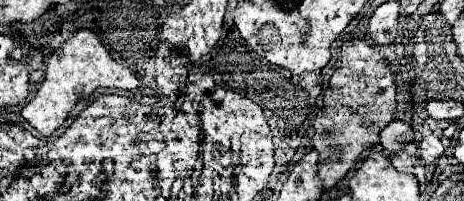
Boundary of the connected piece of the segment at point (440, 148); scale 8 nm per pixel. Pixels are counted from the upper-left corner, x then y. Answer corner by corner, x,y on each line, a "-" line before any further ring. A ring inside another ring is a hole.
428,136
420,142
420,158
426,164
432,164
434,160
438,160
444,154
444,144
438,136

